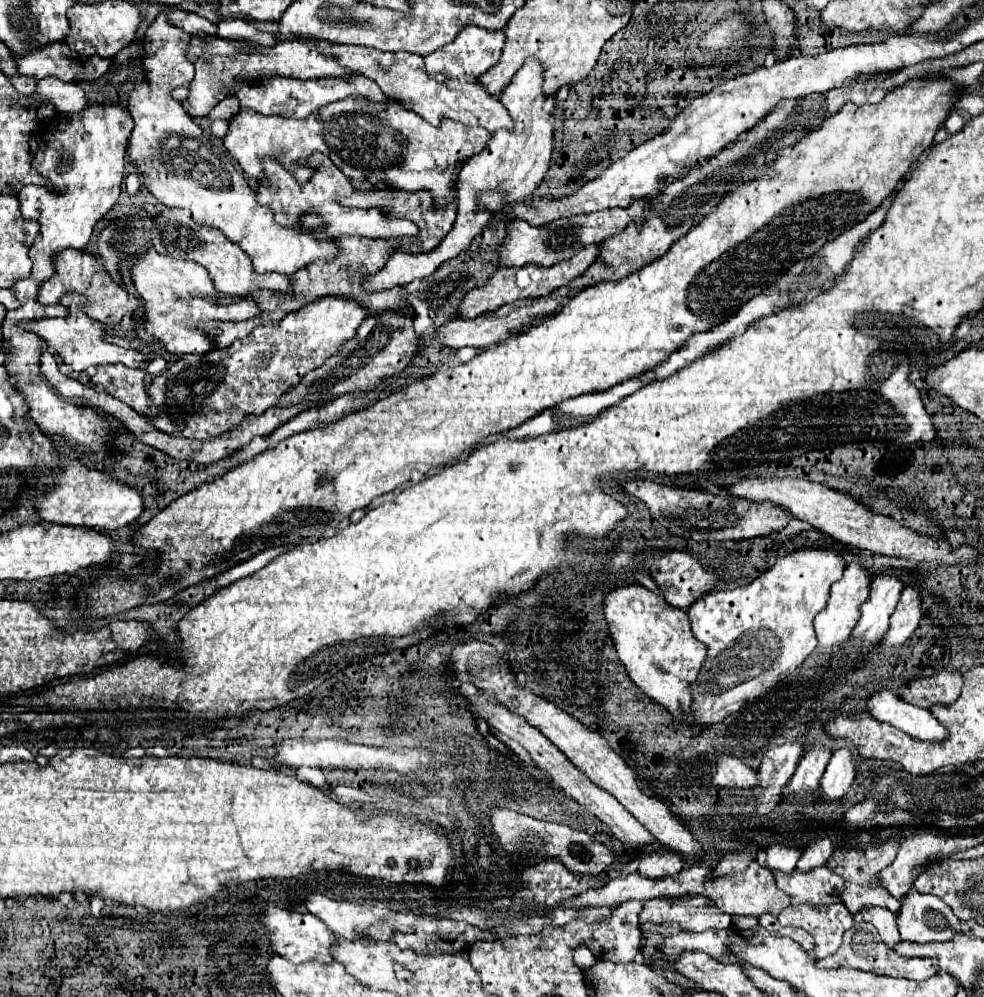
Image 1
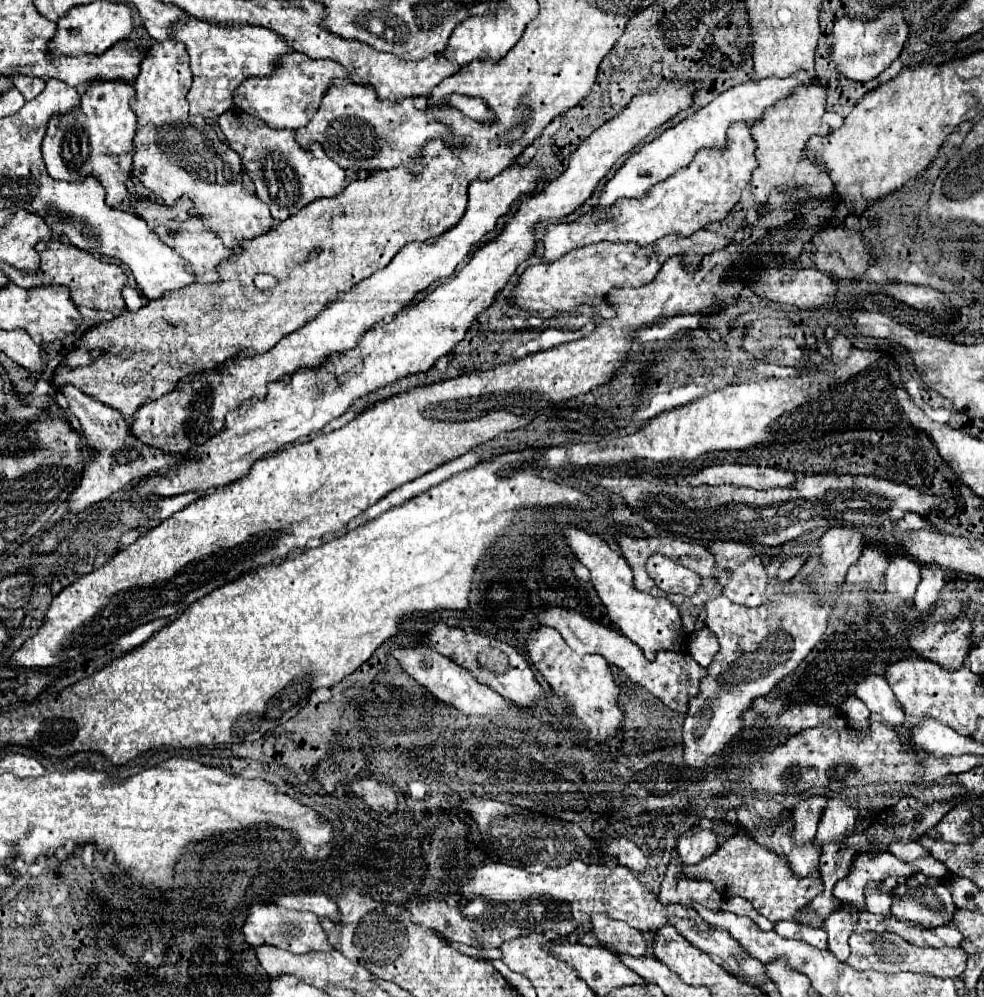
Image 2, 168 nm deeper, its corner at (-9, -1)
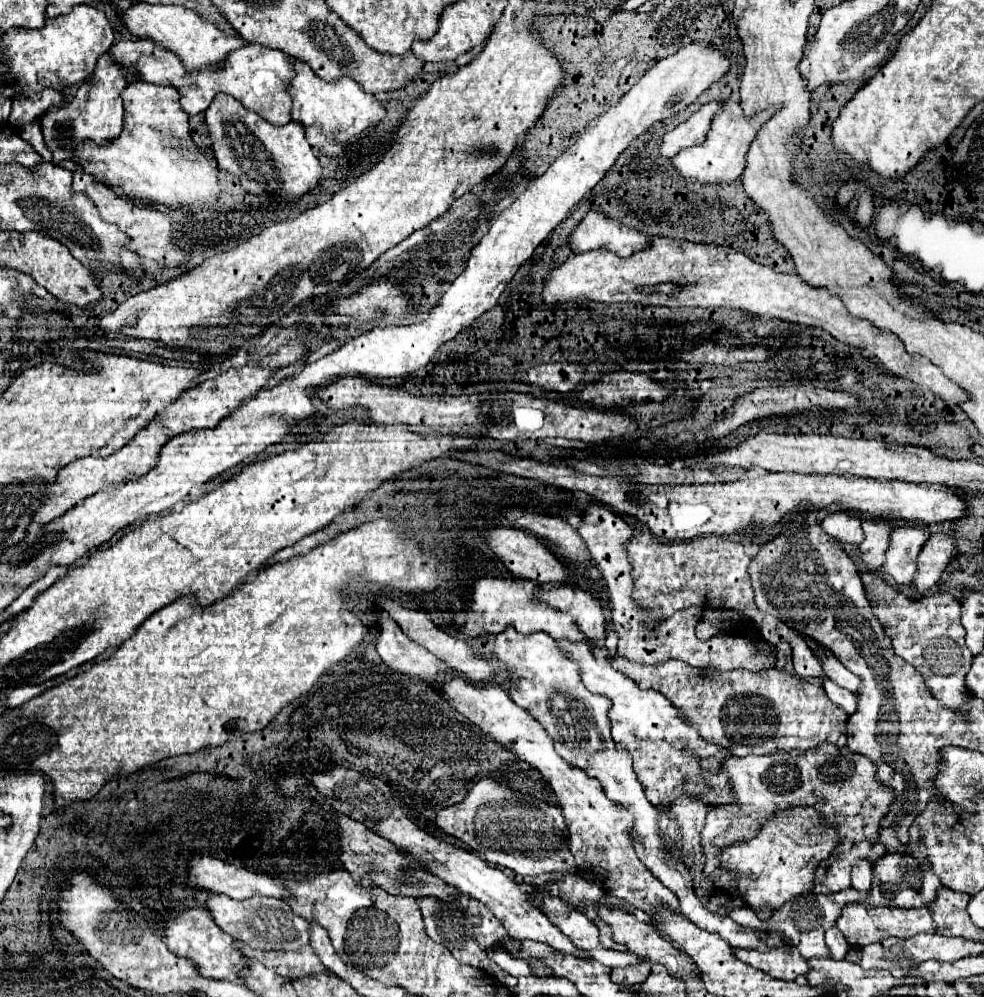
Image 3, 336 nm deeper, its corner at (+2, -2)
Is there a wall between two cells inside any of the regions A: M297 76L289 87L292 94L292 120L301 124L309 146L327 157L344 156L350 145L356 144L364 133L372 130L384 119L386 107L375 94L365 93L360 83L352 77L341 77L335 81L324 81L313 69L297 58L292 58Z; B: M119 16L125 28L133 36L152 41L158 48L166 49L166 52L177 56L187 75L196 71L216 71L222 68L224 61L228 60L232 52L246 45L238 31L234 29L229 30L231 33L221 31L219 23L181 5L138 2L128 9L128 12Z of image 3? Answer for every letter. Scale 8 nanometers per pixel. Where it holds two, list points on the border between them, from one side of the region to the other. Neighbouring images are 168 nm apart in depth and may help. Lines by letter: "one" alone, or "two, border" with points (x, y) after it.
A: one
B: one

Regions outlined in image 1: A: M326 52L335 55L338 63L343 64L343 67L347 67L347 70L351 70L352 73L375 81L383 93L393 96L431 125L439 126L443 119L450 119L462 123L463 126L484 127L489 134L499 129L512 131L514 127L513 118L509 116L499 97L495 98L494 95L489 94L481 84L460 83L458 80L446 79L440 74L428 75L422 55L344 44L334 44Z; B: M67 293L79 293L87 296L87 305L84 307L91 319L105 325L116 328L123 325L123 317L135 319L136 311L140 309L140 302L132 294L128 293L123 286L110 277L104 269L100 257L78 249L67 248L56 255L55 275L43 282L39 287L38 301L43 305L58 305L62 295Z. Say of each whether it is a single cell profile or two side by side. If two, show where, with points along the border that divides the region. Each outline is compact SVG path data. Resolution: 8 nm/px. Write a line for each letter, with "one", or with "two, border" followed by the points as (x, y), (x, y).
A: one
B: one

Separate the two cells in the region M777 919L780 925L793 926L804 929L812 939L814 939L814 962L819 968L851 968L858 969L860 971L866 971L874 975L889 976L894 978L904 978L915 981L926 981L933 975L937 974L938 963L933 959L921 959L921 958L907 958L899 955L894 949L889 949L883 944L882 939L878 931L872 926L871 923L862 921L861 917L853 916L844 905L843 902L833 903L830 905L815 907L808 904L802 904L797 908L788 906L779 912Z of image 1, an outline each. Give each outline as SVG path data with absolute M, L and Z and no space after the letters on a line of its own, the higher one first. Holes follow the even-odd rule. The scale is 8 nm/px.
M843 902L815 907L802 904L779 912L780 925L804 929L814 939L814 958L832 955L842 943L843 934L853 927L853 916Z
M855 917L853 927L845 931L842 943L832 955L822 959L814 958L819 968L851 968L866 971L874 975L904 978L915 981L926 981L937 974L938 963L933 959L907 958L899 955L894 949L889 949L883 944L878 931L871 923L862 921L861 917Z

